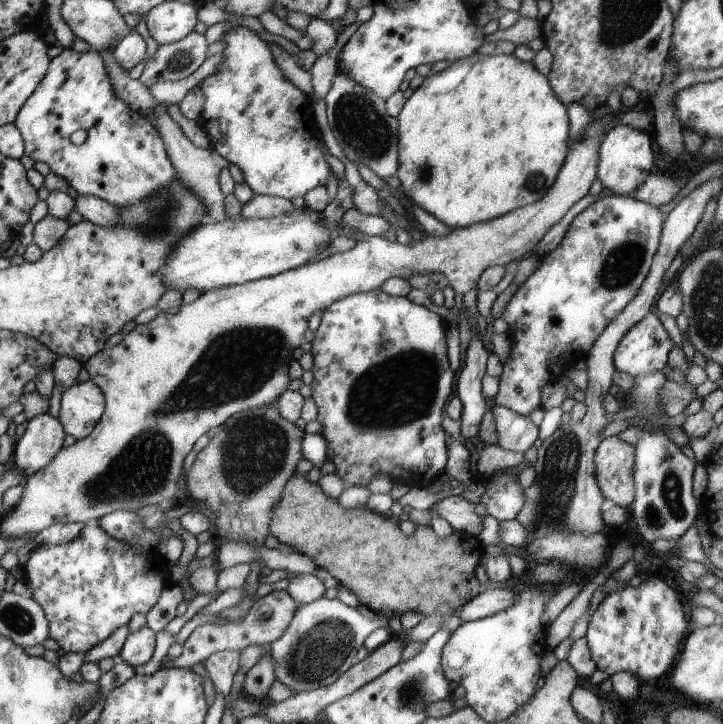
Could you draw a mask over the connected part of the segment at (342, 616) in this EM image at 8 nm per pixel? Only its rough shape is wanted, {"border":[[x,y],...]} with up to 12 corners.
{"border":[[337,598],[302,604],[270,644],[294,694],[329,686],[384,624]]}

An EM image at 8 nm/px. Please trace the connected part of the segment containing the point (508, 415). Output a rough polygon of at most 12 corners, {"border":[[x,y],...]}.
{"border":[[493,406],[498,445],[525,453],[539,437],[531,418]]}

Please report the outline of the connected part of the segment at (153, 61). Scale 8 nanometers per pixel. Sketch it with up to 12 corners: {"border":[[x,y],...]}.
{"border":[[196,31],[159,45],[139,80],[179,81],[204,62],[207,37]]}

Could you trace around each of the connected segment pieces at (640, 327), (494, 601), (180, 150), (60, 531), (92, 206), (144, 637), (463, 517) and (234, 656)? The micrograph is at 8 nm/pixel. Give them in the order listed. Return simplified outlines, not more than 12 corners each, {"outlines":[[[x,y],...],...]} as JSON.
{"outlines":[[[650,311],[618,343],[615,368],[662,371],[672,347]],[[490,588],[455,615],[466,623],[502,612],[516,602],[513,589]],[[163,104],[155,127],[179,179],[218,221],[228,219],[218,174],[229,166],[195,146]],[[82,522],[52,524],[17,550],[23,569],[38,545],[62,545],[80,535]],[[80,194],[75,210],[104,227],[116,225],[121,210],[100,197]],[[156,633],[129,634],[119,655],[132,667],[152,658]],[[463,495],[434,504],[456,532],[477,536],[482,517]],[[219,651],[203,661],[215,696],[227,696],[241,652]]]}

